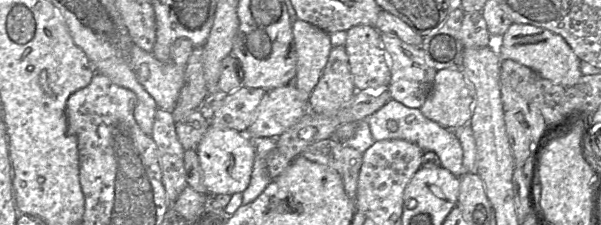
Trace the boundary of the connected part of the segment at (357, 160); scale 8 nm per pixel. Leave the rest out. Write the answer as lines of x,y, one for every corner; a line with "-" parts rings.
331,137
311,144
301,155
334,169
342,179
347,196
355,199
362,153

